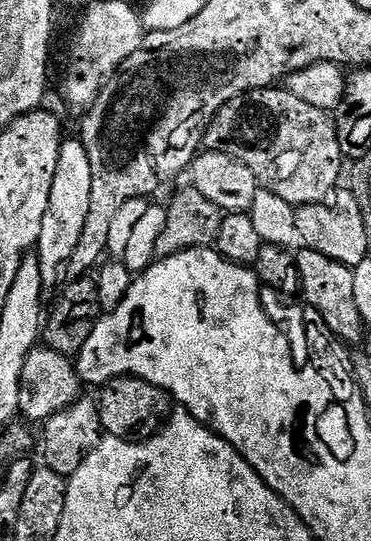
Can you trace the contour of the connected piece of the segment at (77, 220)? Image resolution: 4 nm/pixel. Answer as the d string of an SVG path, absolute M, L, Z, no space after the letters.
M78 140L61 141L58 168L54 172L54 184L50 188L50 200L46 216L42 220L40 240L34 247L34 254L40 263L45 283L52 284L56 273L65 269L82 236L82 228L86 228L86 212L89 208L90 156L86 156L86 148Z

